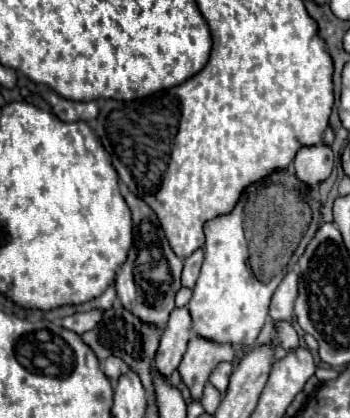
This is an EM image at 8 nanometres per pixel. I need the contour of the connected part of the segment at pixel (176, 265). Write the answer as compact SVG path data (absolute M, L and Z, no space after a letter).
M121 187L121 191L133 213L133 247L127 261L117 271L117 297L129 313L135 313L135 317L147 321L147 325L159 325L159 329L163 329L171 309L175 307L175 293L181 287L183 259L179 259L169 247L157 215L139 197L131 195L127 187Z

